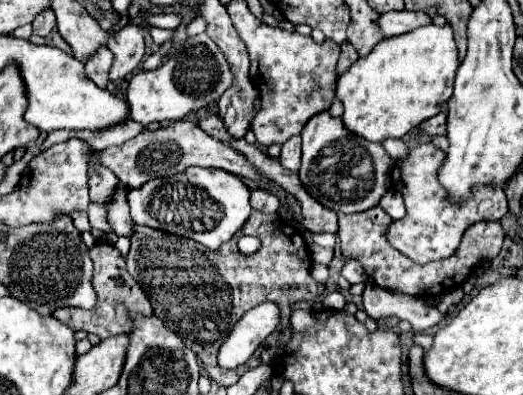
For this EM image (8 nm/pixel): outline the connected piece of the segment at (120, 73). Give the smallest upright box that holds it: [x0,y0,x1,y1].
[106,25,144,81]

